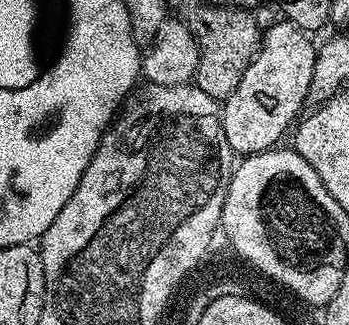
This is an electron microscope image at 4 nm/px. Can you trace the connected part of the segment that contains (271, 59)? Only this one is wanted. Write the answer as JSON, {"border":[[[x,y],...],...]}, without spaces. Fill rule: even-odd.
{"border":[[[280,21],[266,28],[263,45],[249,69],[245,69],[241,85],[237,85],[231,96],[221,103],[225,141],[229,141],[236,156],[246,157],[272,150],[278,144],[275,142],[286,133],[287,126],[289,131],[300,118],[303,102],[308,102],[311,92],[317,54],[316,44],[311,44],[311,39],[312,36],[295,23]]]}

